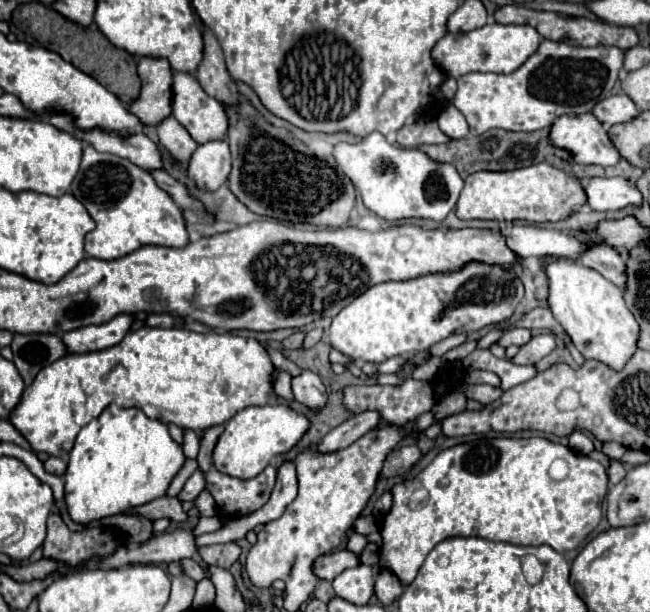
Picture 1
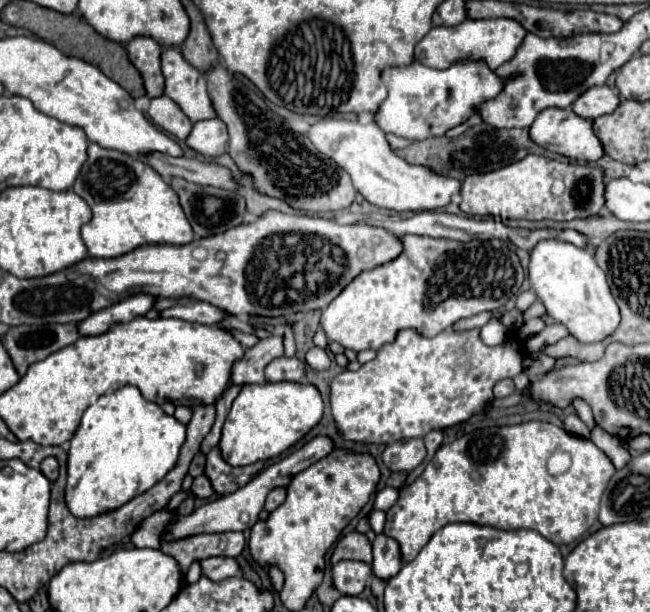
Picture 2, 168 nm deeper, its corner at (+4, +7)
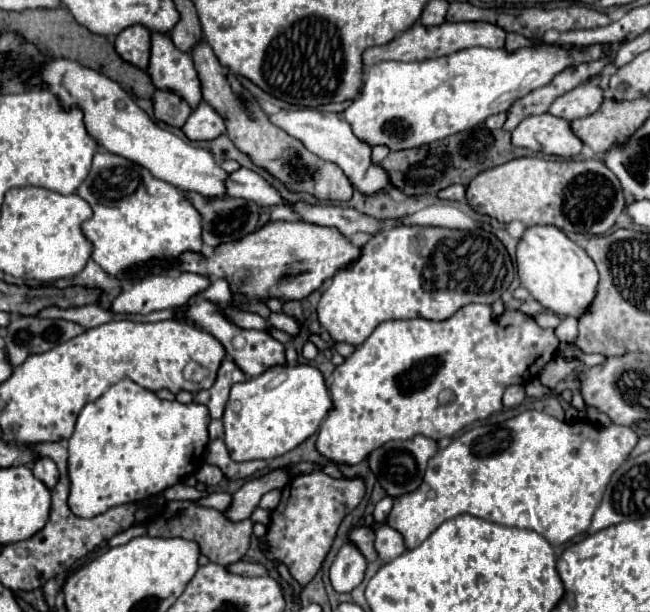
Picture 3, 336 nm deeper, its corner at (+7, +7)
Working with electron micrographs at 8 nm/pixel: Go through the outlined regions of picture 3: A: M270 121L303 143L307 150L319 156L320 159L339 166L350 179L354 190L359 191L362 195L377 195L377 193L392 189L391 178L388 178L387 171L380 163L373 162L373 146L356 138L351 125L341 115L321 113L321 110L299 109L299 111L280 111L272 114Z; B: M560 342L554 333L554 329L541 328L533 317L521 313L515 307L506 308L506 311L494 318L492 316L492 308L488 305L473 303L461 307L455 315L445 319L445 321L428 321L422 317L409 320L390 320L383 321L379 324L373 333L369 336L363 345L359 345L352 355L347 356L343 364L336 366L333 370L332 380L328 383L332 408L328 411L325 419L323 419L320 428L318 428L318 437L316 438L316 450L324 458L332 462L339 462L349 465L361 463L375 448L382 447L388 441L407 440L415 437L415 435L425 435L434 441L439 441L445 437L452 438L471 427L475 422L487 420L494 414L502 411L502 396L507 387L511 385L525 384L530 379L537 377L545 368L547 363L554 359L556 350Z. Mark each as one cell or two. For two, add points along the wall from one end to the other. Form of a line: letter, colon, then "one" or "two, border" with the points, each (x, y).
A: one
B: one

